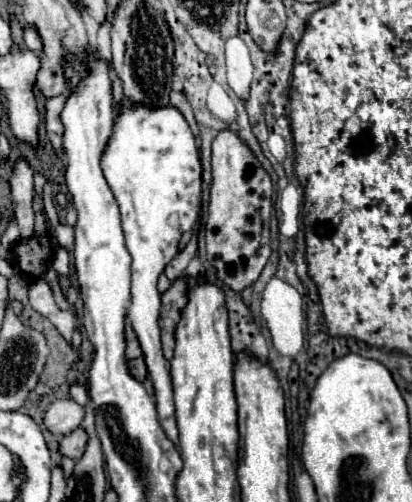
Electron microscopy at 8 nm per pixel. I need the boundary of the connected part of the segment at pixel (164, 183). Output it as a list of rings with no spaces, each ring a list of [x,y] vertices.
[[[124,99],[116,113],[114,133],[102,155],[102,171],[120,205],[126,249],[132,255],[132,303],[128,309],[128,319],[138,335],[144,361],[148,365],[148,375],[154,383],[158,421],[168,439],[178,445],[172,379],[160,345],[160,293],[156,283],[158,275],[178,253],[182,233],[190,231],[200,215],[200,153],[186,119],[176,107],[146,109],[144,105],[132,105]]]

